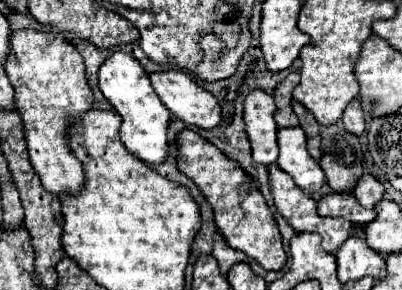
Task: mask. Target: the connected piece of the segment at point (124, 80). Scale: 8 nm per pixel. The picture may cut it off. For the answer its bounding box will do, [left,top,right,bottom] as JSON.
[99,52,169,164]

